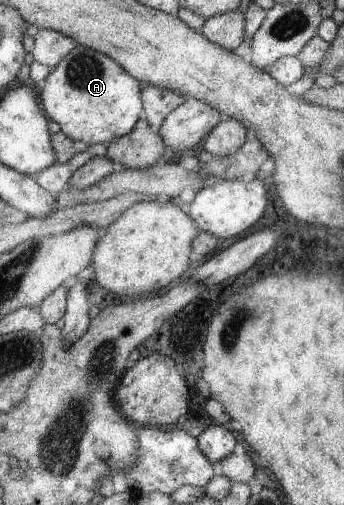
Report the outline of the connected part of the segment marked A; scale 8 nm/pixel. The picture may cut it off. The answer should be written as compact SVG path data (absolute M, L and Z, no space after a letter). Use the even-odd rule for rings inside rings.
M83 45L60 61L39 94L46 118L58 123L70 139L84 141L90 146L96 143L106 146L128 135L140 121L140 113L145 111L142 81L113 57Z

